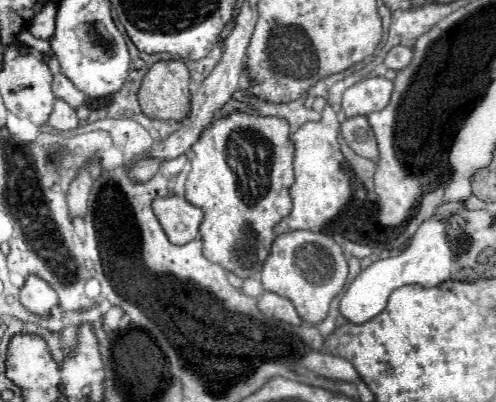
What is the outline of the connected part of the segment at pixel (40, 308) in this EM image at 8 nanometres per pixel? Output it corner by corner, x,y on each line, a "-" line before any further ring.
30,275
20,291
20,301
22,305
26,305
32,313
40,315
40,317
48,317
52,307
58,305
58,295
52,289
50,283
46,283
42,277
38,275

